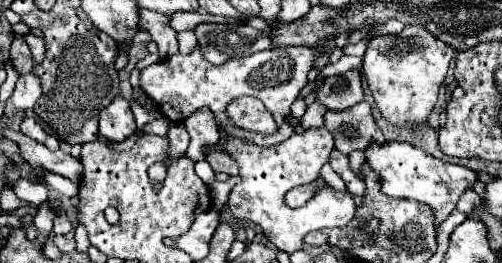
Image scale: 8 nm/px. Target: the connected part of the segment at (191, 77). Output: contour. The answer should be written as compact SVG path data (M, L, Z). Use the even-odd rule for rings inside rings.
M196 46L190 54L174 54L156 64L150 64L142 68L140 72L140 88L152 98L152 102L160 108L160 112L170 120L170 122L184 122L192 114L196 114L202 108L208 108L214 118L220 134L228 138L240 138L244 142L252 142L256 146L278 146L284 140L288 140L292 134L296 134L296 128L288 122L290 116L290 106L298 98L300 90L308 84L306 74L310 72L314 62L314 54L306 46L286 46L286 48L272 48L264 52L256 52L252 56L240 58L240 60L226 60L224 64L216 66L208 60L204 60L204 54L200 52L200 46ZM238 96L254 96L264 102L264 106L272 112L278 132L272 136L266 134L252 134L244 130L236 130L224 110L226 104L232 98Z

